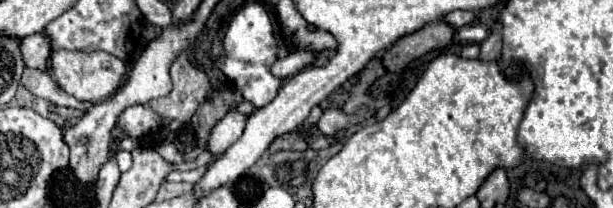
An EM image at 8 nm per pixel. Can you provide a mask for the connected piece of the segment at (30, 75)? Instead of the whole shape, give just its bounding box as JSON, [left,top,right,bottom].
[19,67,91,109]

